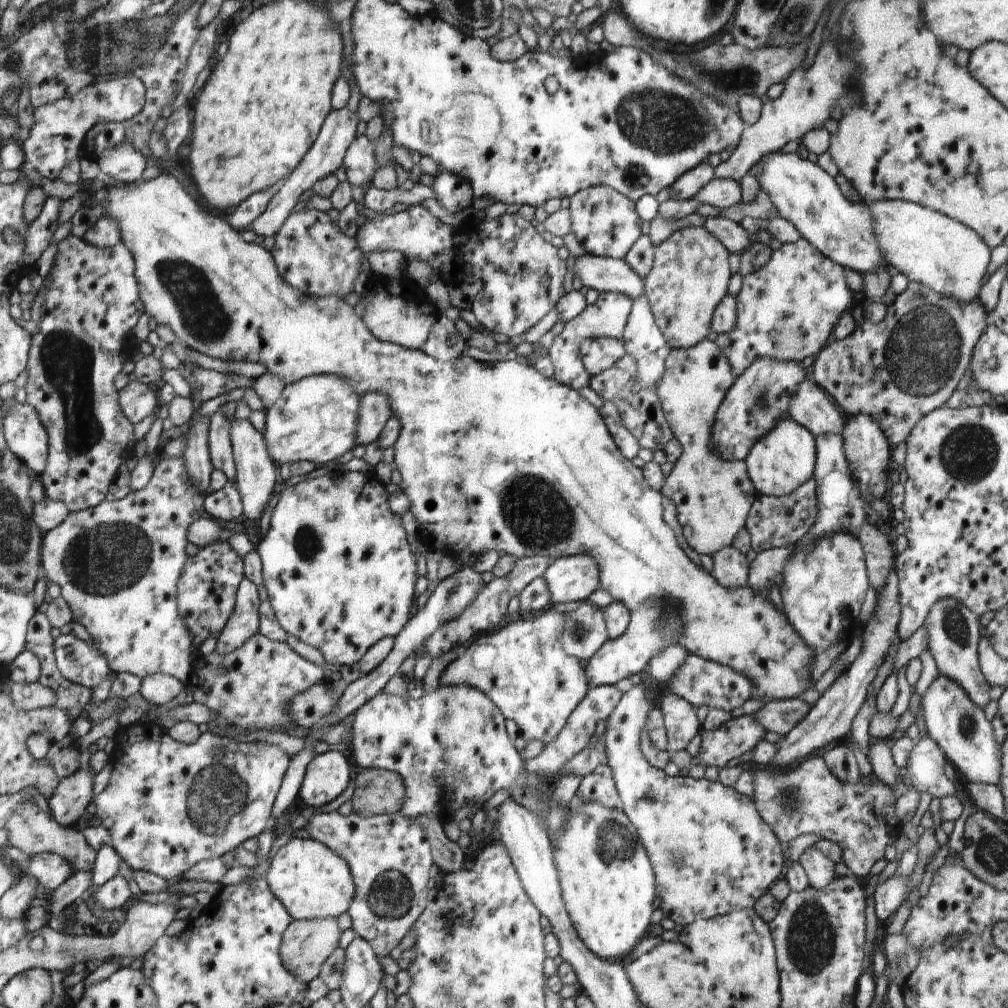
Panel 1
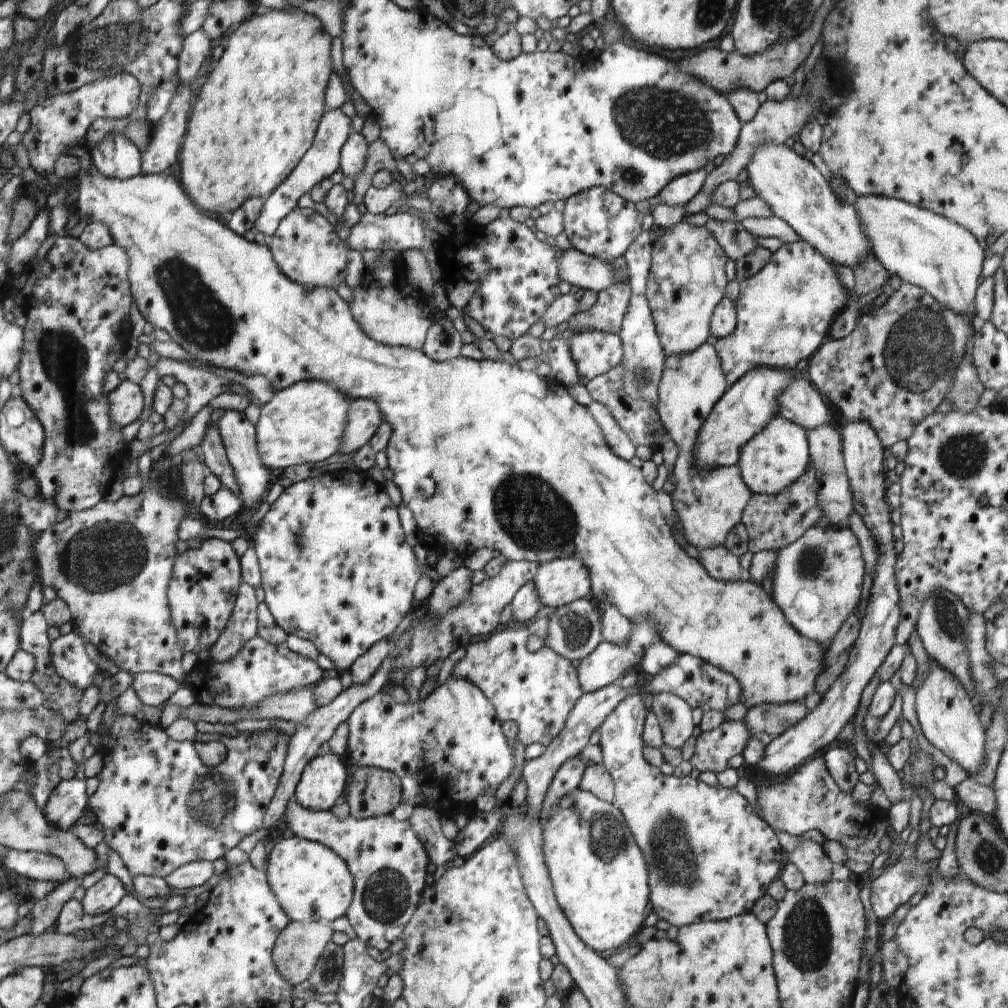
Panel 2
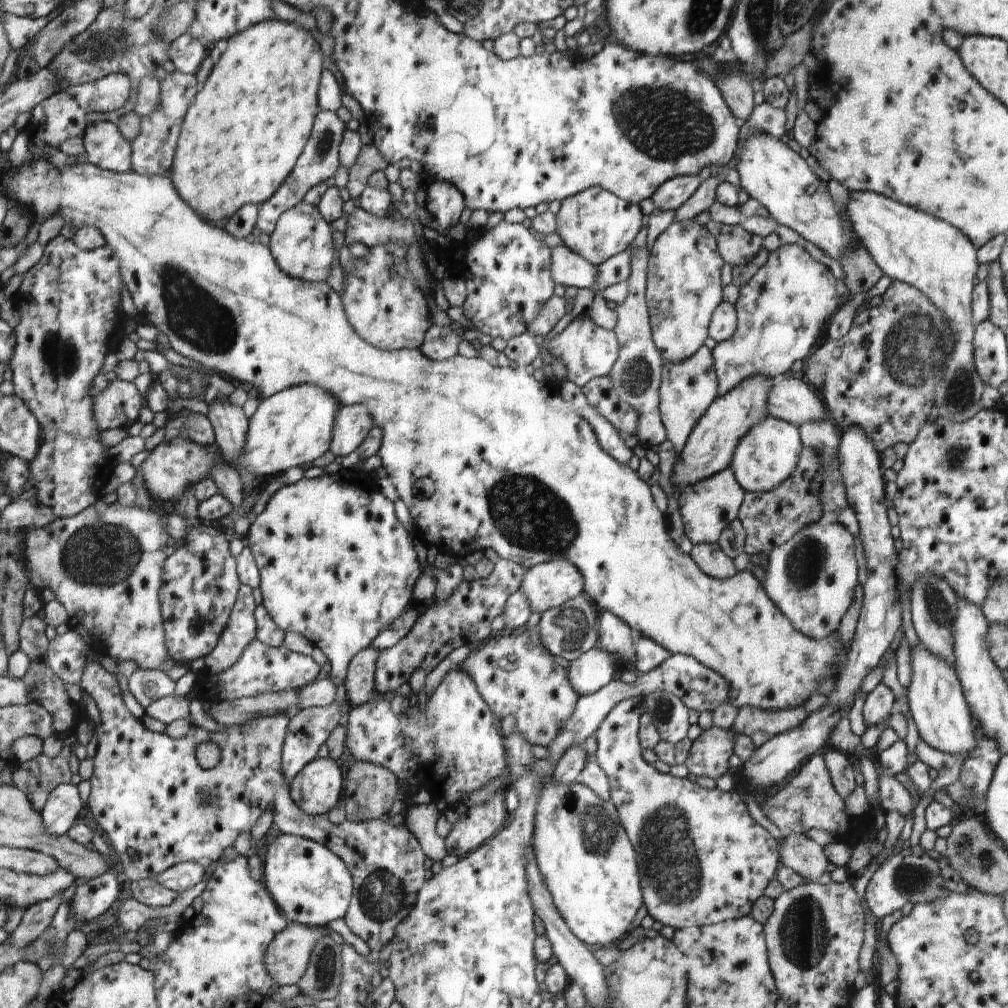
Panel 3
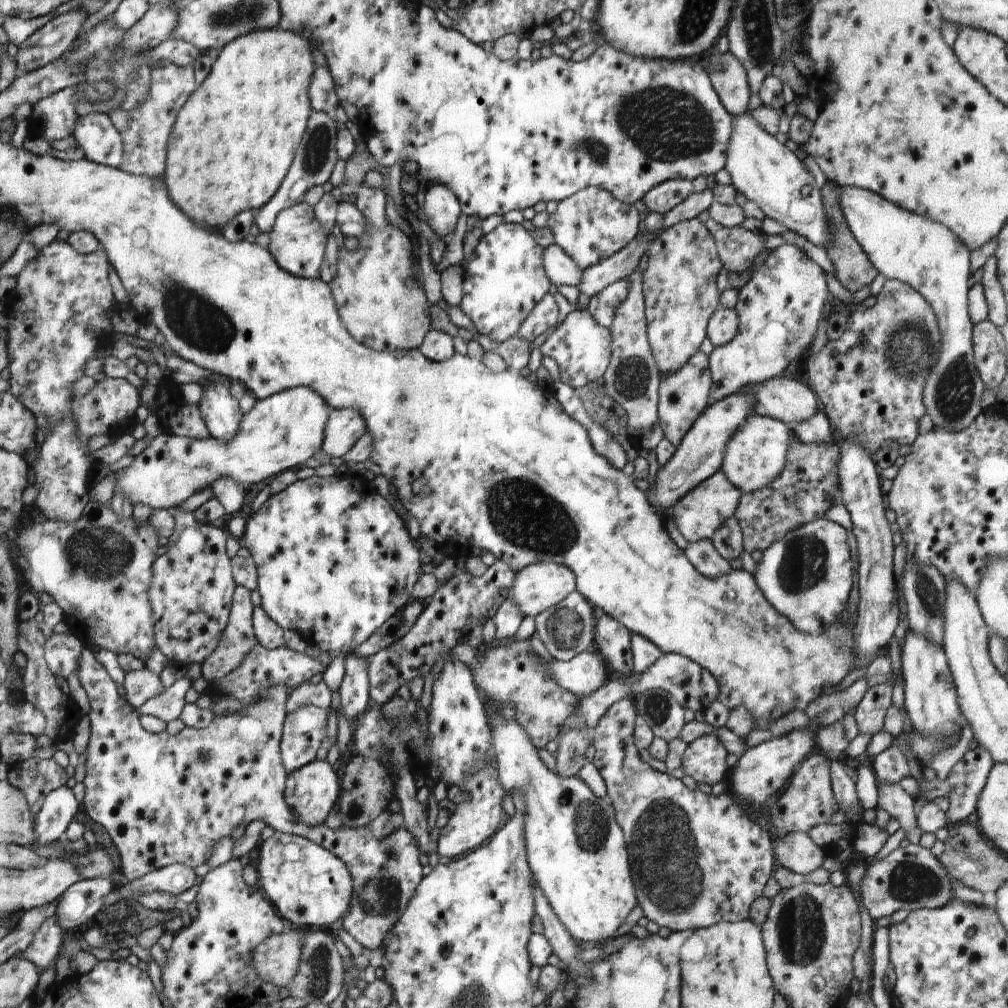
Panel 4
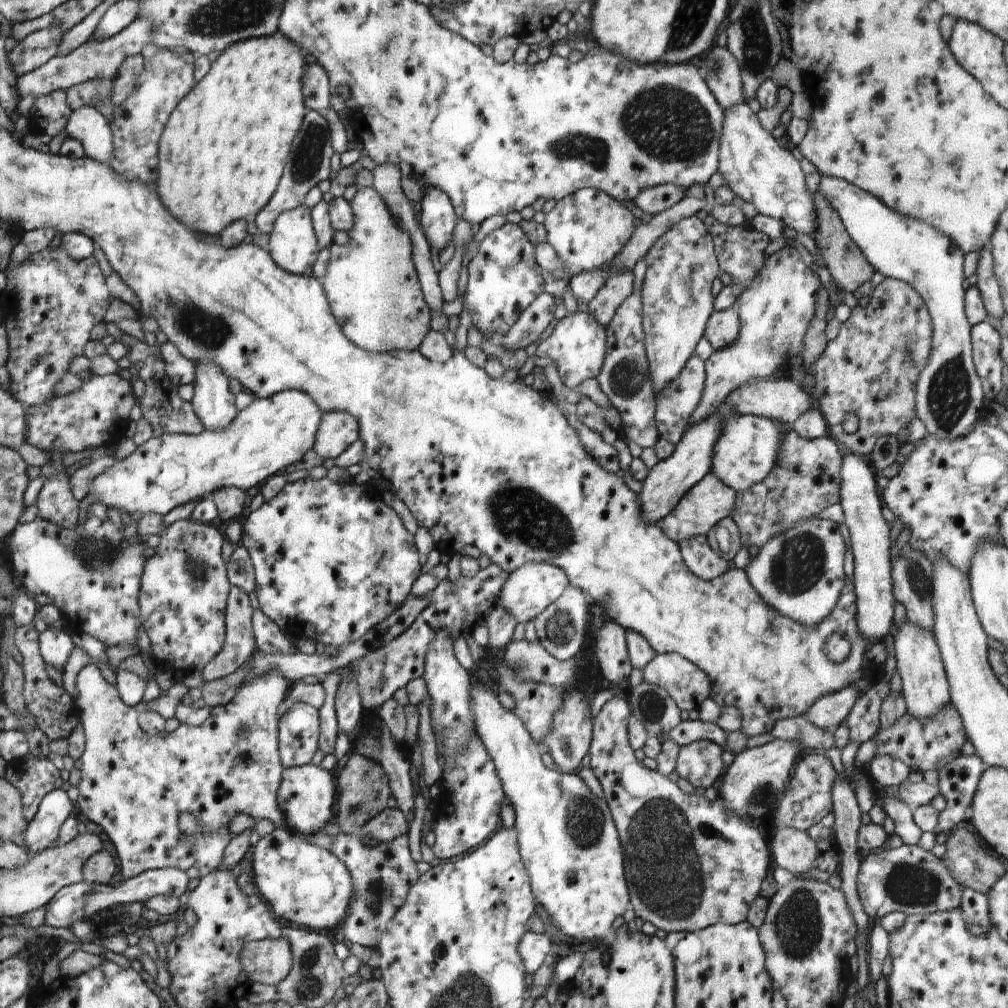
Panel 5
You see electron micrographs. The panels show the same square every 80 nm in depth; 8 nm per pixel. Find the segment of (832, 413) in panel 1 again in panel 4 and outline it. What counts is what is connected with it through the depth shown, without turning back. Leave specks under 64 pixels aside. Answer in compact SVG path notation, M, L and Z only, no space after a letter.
M778 376L752 386L758 400L752 414L770 417L794 425L811 417L817 410L816 395L806 380Z

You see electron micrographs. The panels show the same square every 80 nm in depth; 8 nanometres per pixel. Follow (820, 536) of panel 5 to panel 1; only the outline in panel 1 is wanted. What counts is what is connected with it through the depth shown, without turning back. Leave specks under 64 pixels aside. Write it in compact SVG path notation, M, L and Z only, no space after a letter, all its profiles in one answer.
M832 534L820 538L811 549L798 548L782 574L784 616L796 633L814 650L827 650L838 640L840 624L847 625L848 608L858 608L870 586L864 554L857 536Z

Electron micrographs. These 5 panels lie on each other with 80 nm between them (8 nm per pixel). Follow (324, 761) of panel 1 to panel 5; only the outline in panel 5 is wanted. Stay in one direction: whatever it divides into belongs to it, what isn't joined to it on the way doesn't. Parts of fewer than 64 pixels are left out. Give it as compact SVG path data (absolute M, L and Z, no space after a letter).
M312 764L285 768L277 794L277 801L279 802L279 809L284 813L288 830L304 837L320 833L320 830L330 820L334 820L332 818L334 816L332 814L334 782L332 782L330 771L320 765L314 766Z

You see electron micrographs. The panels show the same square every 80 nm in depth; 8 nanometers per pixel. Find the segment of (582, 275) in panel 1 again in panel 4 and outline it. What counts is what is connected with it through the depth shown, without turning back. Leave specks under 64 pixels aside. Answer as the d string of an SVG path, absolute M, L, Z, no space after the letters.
M556 243L547 246L542 254L545 273L552 284L577 286L583 270Z

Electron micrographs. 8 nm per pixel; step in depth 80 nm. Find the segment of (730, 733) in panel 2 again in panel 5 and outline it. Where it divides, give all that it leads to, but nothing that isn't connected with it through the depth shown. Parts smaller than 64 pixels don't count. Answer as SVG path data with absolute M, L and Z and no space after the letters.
M699 740L680 747L675 770L695 788L710 788L722 774L722 748L715 742Z

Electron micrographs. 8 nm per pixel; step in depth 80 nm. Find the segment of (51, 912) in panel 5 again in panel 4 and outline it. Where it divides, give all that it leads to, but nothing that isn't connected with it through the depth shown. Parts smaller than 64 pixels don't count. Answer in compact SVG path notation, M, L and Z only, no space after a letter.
M100 877L97 879L81 878L55 902L57 905L55 913L56 925L61 926L64 930L74 930L74 928L80 928L84 924L92 924L98 910L105 908L103 904L104 897L113 888L110 879Z

